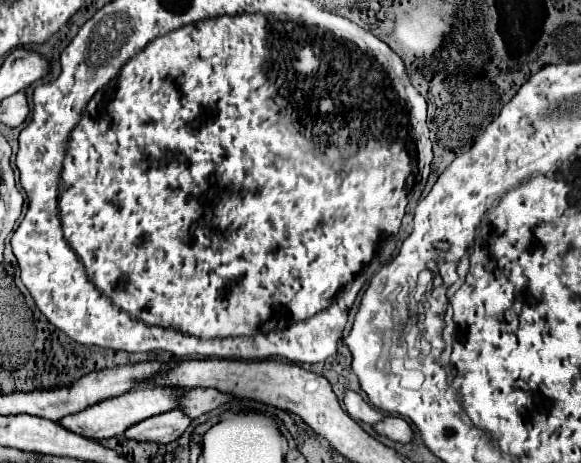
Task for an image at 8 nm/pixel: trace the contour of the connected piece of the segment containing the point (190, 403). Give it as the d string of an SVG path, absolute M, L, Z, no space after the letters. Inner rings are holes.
M189 389L181 397L181 409L185 409L185 413L195 419L225 403L231 403L233 399L235 399L235 395L229 395L229 393L223 393L217 389Z

